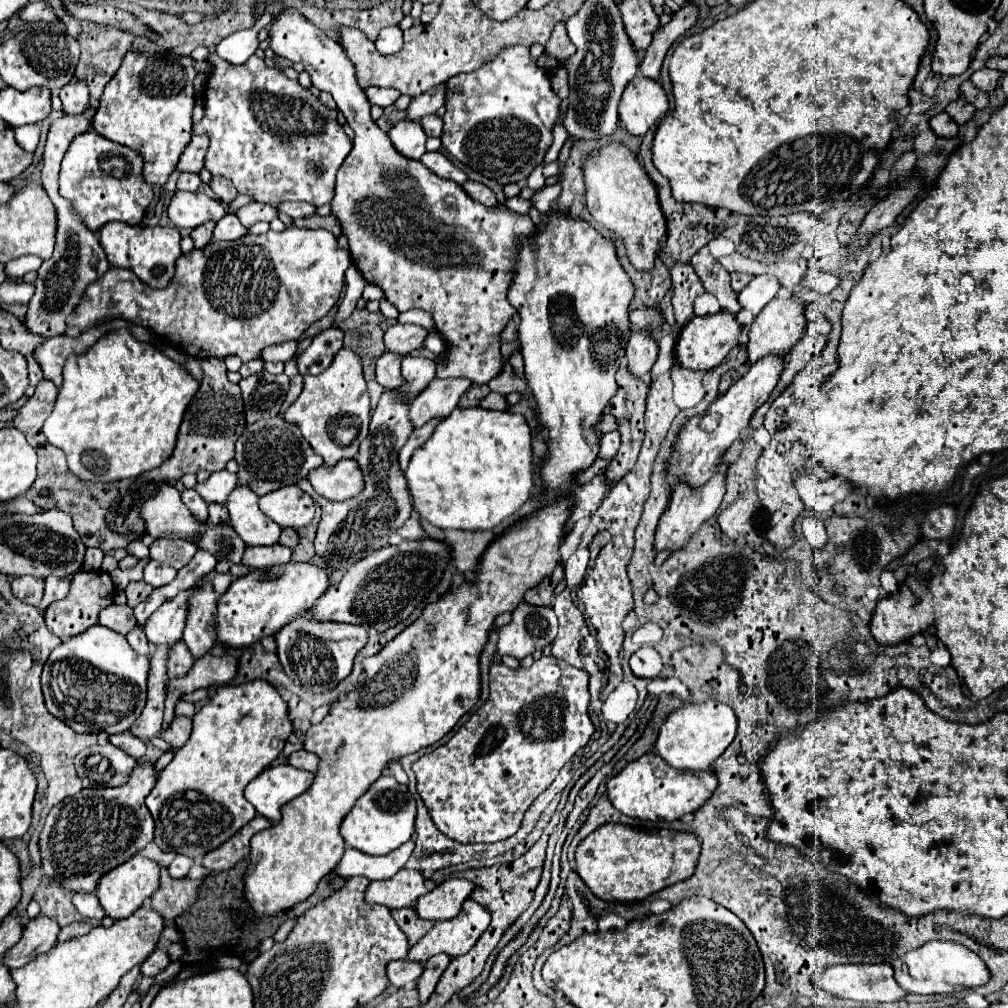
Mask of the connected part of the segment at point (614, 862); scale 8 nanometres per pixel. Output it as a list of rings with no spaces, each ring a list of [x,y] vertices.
[[[602,824],[576,848],[576,872],[600,900],[638,902],[692,876],[700,842],[690,832],[640,830],[624,824]]]

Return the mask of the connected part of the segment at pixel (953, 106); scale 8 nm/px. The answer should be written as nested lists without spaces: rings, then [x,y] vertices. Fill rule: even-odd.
[[[958,98],[946,106],[946,114],[950,114],[956,124],[966,124],[972,118],[974,110],[976,108],[972,104],[966,104],[966,100],[962,100],[962,98]]]

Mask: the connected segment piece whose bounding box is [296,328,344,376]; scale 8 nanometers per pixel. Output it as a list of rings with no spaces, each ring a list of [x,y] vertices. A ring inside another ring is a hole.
[[[328,328],[316,334],[310,348],[296,358],[300,374],[304,376],[304,374],[324,372],[330,366],[334,354],[342,348],[342,338],[344,338],[344,332],[340,328]]]

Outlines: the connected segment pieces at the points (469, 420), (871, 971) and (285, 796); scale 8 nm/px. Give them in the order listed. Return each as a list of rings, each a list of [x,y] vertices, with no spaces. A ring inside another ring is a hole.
[[[456,408],[442,420],[424,446],[414,450],[406,468],[412,506],[438,528],[494,530],[518,512],[534,486],[532,436],[522,414]]]
[[[888,962],[882,964],[846,964],[846,966],[830,966],[822,974],[812,976],[814,984],[822,988],[824,992],[838,996],[838,998],[848,998],[856,1002],[896,1002],[906,996],[902,986],[894,980],[894,970],[890,968]]]
[[[290,764],[270,766],[256,776],[244,790],[248,802],[254,804],[258,814],[272,822],[280,820],[280,808],[292,798],[304,794],[314,780],[312,772],[298,770]]]

